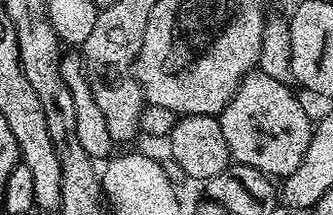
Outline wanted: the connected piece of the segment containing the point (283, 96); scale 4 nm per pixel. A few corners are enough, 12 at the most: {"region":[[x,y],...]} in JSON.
{"region":[[259,71],[218,114],[229,158],[269,179],[298,171],[314,121]]}

